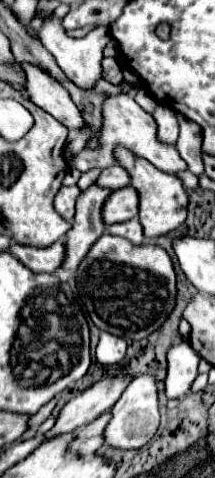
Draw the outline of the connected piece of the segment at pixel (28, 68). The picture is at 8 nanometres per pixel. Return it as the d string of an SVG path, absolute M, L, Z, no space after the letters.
M21 63L21 67L27 79L27 95L37 107L47 111L69 129L83 127L83 117L79 109L71 101L65 87L57 83L57 79L49 77L47 71L41 71L41 67L33 63Z

